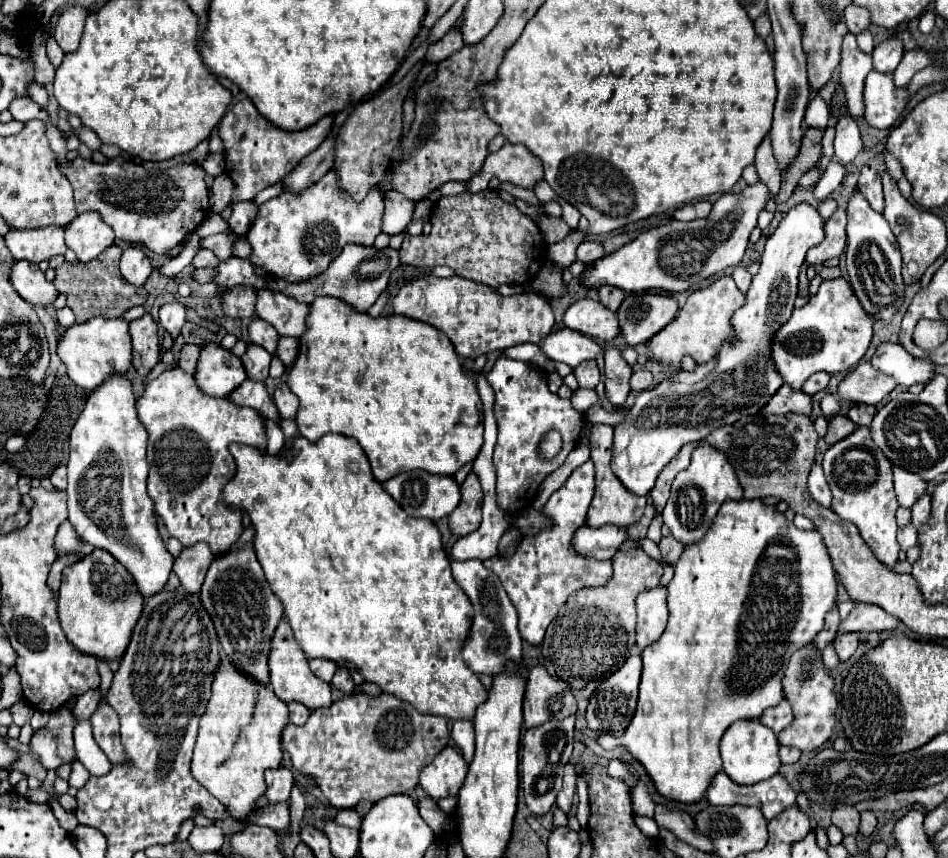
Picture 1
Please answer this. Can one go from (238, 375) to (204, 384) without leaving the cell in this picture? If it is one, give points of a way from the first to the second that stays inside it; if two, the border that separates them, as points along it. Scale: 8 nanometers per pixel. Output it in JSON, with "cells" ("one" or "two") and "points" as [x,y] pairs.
{"cells":"one","points":[[219,376]]}

